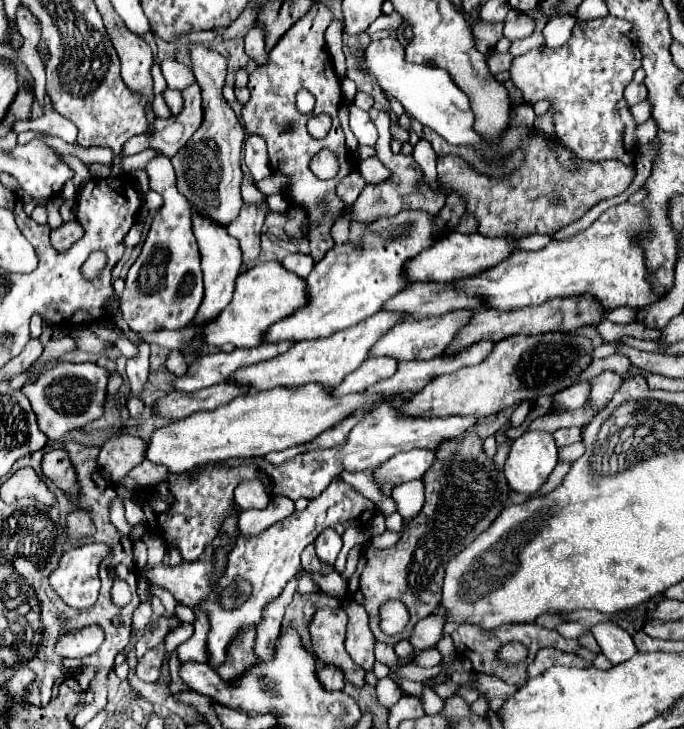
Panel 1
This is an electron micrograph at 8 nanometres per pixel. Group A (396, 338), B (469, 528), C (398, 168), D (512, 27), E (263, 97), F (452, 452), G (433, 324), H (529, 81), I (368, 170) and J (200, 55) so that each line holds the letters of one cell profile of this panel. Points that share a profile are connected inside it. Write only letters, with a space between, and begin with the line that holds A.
A G
B F
C
D
E
H
I
J

